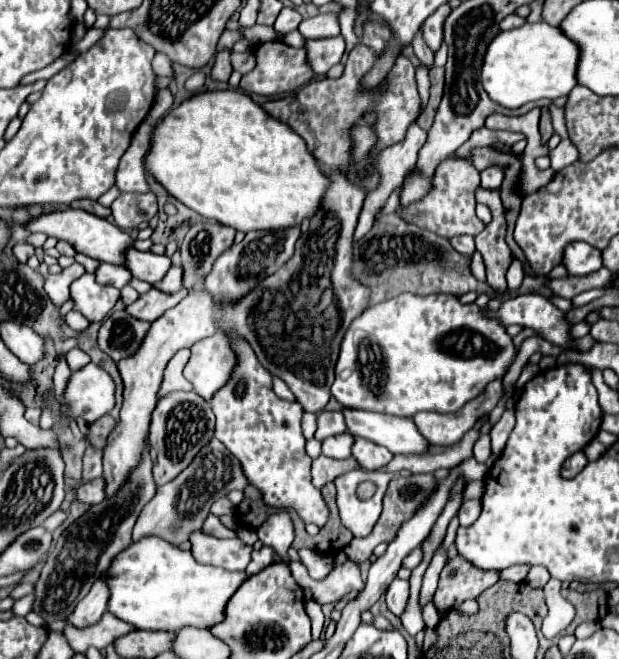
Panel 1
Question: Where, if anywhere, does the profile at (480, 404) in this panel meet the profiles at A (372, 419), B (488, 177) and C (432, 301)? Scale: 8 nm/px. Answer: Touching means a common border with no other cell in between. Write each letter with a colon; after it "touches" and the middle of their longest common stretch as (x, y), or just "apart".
A: touches (421, 431)
B: apart
C: touches (462, 406)

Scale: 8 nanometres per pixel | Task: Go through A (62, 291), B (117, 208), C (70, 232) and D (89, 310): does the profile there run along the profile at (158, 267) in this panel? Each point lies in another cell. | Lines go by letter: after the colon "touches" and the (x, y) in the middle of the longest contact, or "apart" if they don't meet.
A: apart
B: apart
C: touches (127, 256)
D: apart

